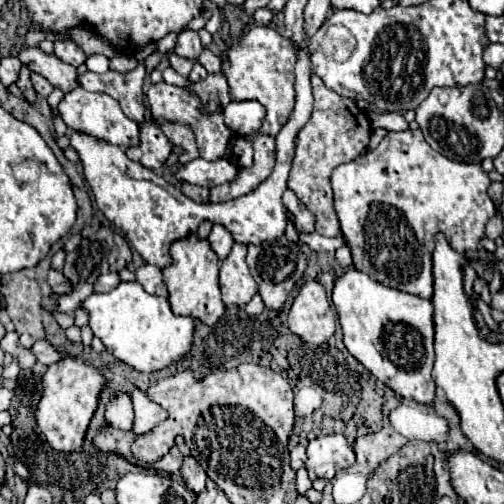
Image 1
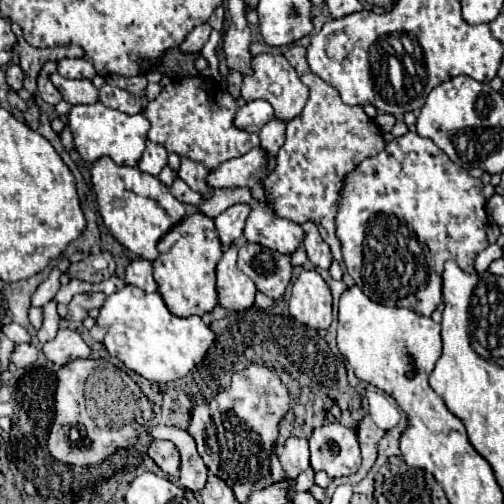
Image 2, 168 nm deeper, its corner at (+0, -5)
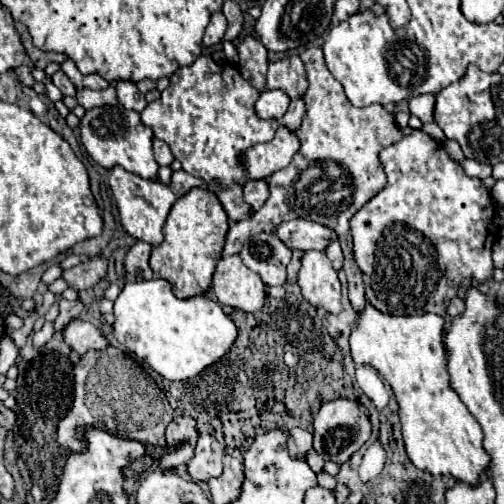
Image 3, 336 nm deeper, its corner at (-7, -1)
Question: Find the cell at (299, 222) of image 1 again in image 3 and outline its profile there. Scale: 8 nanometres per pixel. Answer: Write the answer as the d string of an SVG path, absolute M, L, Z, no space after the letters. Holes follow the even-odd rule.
M338 237L332 239L332 245L328 245L328 249L324 251L326 257L332 261L332 267L338 271L342 267L342 249L340 249L340 243L338 243Z

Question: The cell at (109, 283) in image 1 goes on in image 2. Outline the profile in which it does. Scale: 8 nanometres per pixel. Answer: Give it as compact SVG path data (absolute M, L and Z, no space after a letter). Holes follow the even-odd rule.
M87 293L87 295L75 295L71 299L71 303L67 305L67 321L73 321L73 323L81 323L87 313L93 309L93 307L101 307L105 301L105 295L103 293Z

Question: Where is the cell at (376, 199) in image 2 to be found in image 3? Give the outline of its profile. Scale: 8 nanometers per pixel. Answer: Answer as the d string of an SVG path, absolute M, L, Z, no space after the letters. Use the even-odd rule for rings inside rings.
M416 129L408 137L380 151L388 183L350 221L354 259L364 275L366 299L392 315L446 315L446 303L458 293L462 279L492 279L492 245L498 239L494 227L496 205L480 179L468 177L460 163L450 159L444 143Z

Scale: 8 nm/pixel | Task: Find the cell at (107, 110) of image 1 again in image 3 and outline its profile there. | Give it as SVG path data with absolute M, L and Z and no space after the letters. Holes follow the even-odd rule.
M94 107L84 113L80 121L80 135L84 149L98 165L106 169L120 165L126 171L136 173L144 179L154 179L158 173L158 163L154 161L152 155L152 139L154 139L152 129L140 121L140 115L136 111L128 111L122 107L122 117L118 117L118 113L120 113L118 107Z

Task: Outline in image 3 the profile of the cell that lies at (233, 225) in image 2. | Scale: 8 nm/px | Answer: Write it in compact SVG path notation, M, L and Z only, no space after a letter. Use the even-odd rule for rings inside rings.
M264 179L244 183L244 203L248 203L252 211L258 211L266 199L268 199L268 185Z

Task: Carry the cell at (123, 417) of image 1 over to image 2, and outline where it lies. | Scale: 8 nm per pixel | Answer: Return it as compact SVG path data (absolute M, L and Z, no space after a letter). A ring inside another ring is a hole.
M149 427L149 433L155 439L169 439L175 443L175 447L181 453L181 467L179 467L179 483L193 493L201 491L207 483L207 467L195 447L195 439L179 429L179 427Z

